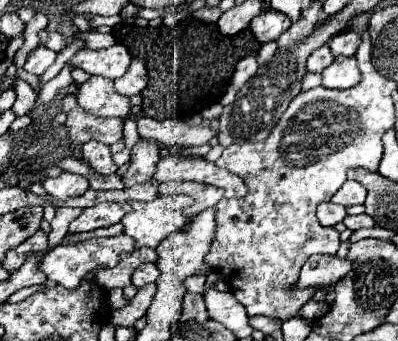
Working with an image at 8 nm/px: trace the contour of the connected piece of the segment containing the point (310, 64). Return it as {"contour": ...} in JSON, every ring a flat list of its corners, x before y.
{"contour":[[324,44,322,48,318,48,316,52,310,54,308,62,306,62,306,70,308,72,322,72,326,66,330,66,334,60,334,56,330,54,330,48,328,44]]}

